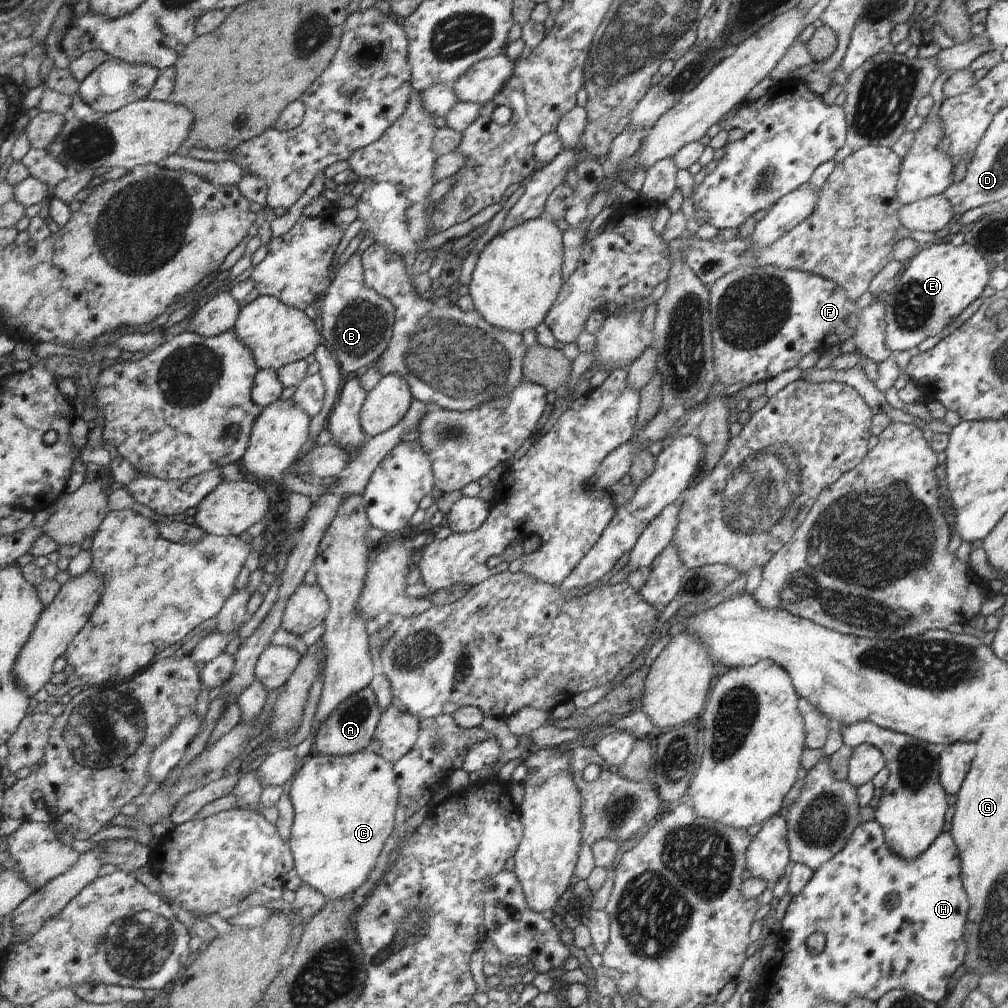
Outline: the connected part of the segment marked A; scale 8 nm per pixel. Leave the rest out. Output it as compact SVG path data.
M370 687L349 696L339 708L330 714L327 722L320 726L316 734L316 746L319 754L345 756L367 751L372 744L378 724L382 717L377 696Z

